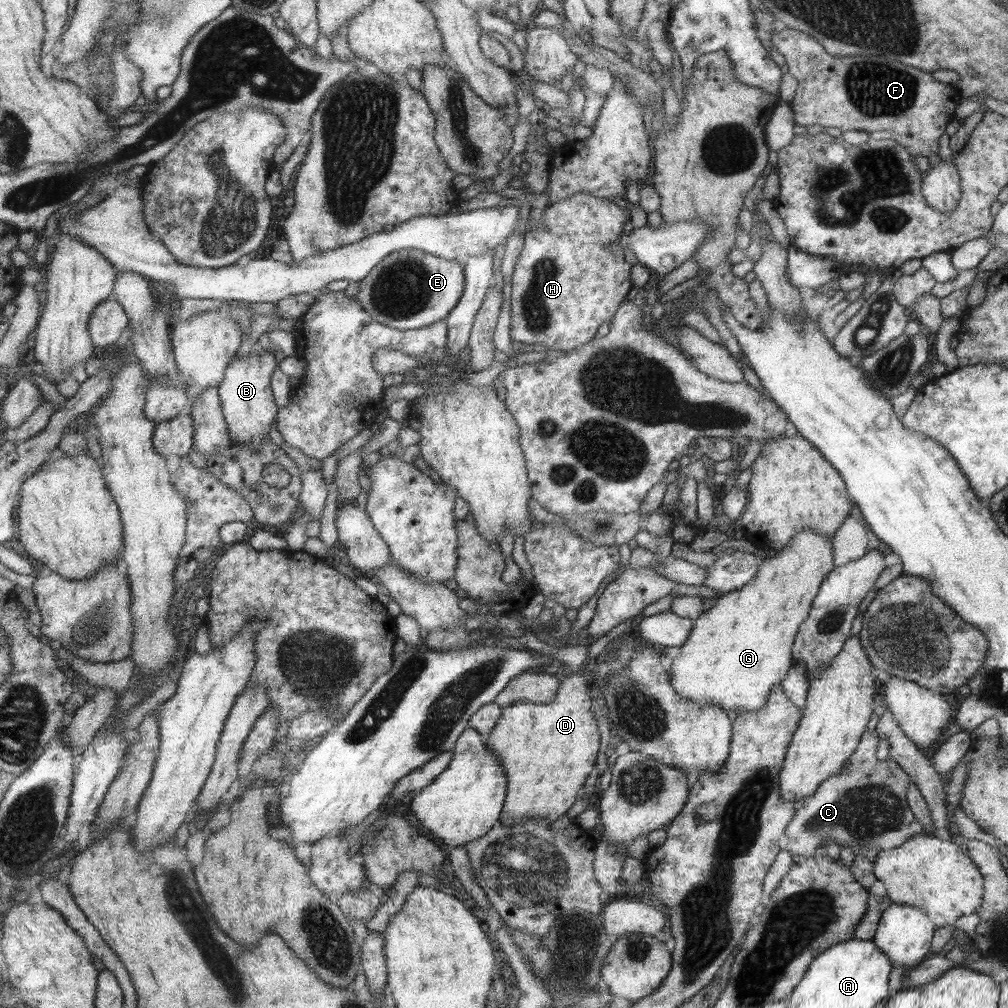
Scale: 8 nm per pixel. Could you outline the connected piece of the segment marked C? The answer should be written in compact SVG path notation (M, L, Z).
M865 732L861 735L856 751L849 756L849 767L842 768L839 774L829 776L811 796L802 800L802 805L797 810L785 828L785 842L783 846L791 855L809 857L813 851L817 850L817 845L826 846L827 840L833 839L838 846L851 848L855 854L857 847L875 847L877 852L895 848L909 839L911 835L922 832L924 826L916 820L913 812L908 808L907 796L909 788L908 773L904 771L895 761L877 761L875 751L879 736L873 732Z

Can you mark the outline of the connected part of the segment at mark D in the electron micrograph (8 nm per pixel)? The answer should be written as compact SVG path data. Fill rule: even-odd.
M580 674L564 677L558 682L555 697L546 704L518 701L504 707L495 727L483 740L500 760L507 783L499 819L502 826L512 828L523 818L541 818L547 822L558 820L578 800L582 791L581 782L585 782L587 774L593 770L595 756L599 752L599 732L591 714L591 698L585 678L581 678Z

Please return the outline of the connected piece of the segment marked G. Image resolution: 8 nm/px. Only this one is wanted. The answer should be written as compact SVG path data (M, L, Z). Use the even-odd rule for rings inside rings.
M807 527L793 535L793 539L789 539L789 543L774 557L766 557L758 563L751 581L740 589L719 595L693 622L687 640L681 644L670 665L675 692L690 702L702 706L715 704L731 714L741 710L754 712L763 707L771 690L779 687L792 666L792 646L799 626L808 618L820 584L833 569L831 538Z

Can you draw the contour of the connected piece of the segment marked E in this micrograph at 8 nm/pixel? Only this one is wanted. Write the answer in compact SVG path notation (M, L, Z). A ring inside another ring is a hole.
M409 248L385 256L358 284L356 300L371 314L373 320L400 331L408 331L437 323L449 314L464 292L464 268L462 262L442 260L421 250Z

